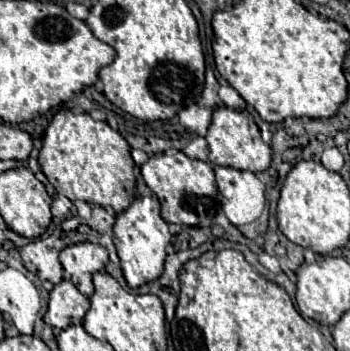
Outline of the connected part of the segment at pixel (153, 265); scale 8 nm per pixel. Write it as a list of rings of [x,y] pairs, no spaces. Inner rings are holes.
[[[138,196],[128,210],[116,216],[114,224],[114,244],[120,256],[124,278],[130,288],[140,288],[162,276],[162,266],[166,260],[166,248],[172,240],[168,224],[160,216],[160,202],[154,196]]]

